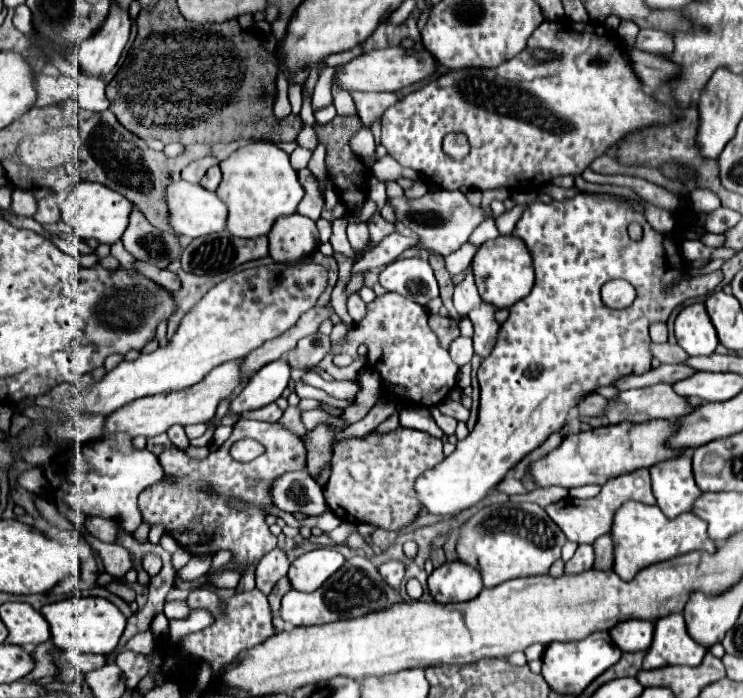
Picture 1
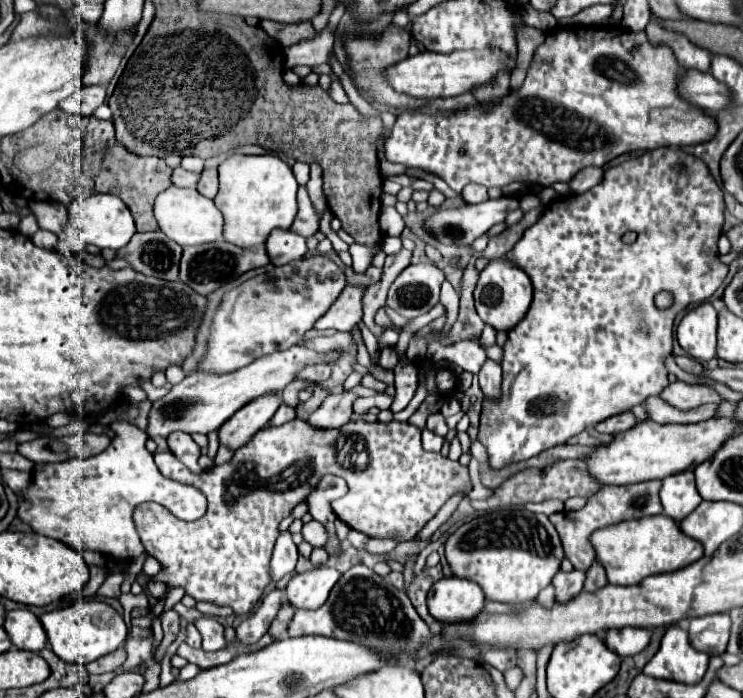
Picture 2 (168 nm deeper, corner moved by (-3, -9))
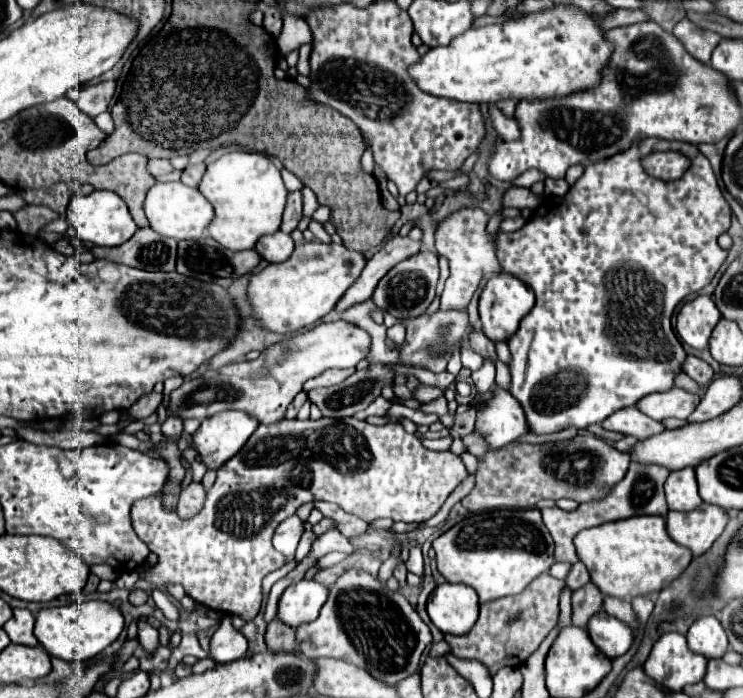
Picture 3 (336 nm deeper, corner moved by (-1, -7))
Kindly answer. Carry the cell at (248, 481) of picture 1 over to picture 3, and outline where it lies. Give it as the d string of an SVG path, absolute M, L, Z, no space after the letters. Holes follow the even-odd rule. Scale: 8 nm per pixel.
M355 417L345 419L281 419L273 425L259 425L249 437L243 449L233 455L223 467L219 467L217 481L207 491L203 509L191 519L181 519L177 507L167 509L163 503L165 487L151 497L139 499L131 507L133 529L139 539L149 547L151 553L159 557L155 567L137 569L139 579L153 583L157 589L165 589L165 583L183 585L185 593L197 603L237 615L243 621L255 619L263 599L263 577L285 565L285 557L275 553L271 537L275 527L293 515L305 503L305 487L311 491L313 501L325 499L337 503L343 511L371 523L379 517L389 517L403 523L421 523L431 519L449 493L467 477L463 461L449 451L429 451L421 445L419 437L407 433L401 423L387 423L383 427L369 425Z

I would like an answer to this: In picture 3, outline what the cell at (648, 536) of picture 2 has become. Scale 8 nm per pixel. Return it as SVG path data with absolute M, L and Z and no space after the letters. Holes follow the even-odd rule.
M637 515L585 529L577 533L575 547L601 593L619 599L659 593L687 569L693 557L687 547L669 537L665 519L655 515Z

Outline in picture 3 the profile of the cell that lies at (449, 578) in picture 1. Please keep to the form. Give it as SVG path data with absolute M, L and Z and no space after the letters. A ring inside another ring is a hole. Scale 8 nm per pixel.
M443 583L427 599L431 623L443 633L461 635L469 631L479 615L479 597L463 583Z

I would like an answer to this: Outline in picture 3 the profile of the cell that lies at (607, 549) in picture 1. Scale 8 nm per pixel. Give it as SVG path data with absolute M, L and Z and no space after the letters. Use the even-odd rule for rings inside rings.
M591 581L581 589L573 591L573 625L585 627L589 617L603 607L603 593Z

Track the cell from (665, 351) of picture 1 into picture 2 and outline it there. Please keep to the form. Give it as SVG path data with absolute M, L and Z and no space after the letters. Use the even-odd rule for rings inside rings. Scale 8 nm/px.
M675 357L675 361L677 361L677 365L681 369L685 369L689 373L695 373L695 375L703 373L703 365L697 359L693 359L693 357Z

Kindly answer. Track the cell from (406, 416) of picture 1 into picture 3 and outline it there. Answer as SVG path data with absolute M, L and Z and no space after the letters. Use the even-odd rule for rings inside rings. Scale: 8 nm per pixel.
M421 437L421 443L423 447L431 449L431 451L447 451L449 445L451 445L453 437L443 437L443 439L427 439L427 437Z

